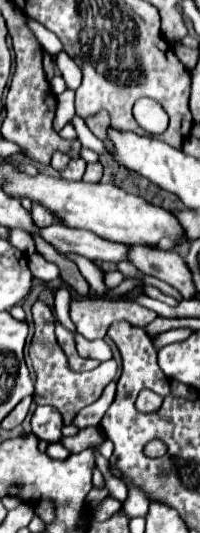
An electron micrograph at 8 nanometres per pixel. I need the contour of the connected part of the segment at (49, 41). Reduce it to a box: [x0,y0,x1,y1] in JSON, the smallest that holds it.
[28,19,62,57]

